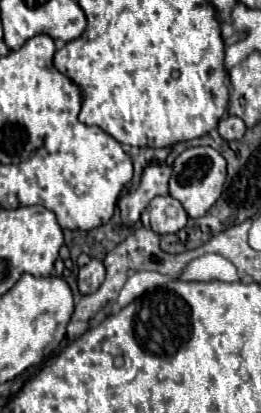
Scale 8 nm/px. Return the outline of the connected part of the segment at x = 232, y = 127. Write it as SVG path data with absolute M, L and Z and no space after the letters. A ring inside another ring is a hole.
M227 116L219 122L219 136L223 140L241 140L245 134L245 122L237 116Z

